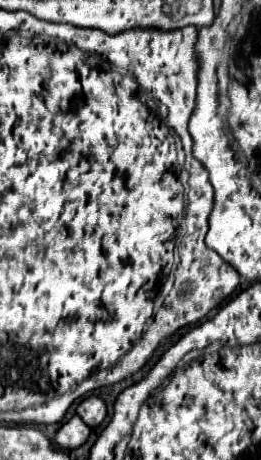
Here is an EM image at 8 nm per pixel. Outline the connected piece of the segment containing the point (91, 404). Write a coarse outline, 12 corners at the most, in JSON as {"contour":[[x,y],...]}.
{"contour":[[99,397],[79,403],[77,415],[97,427],[107,417],[107,405]]}

